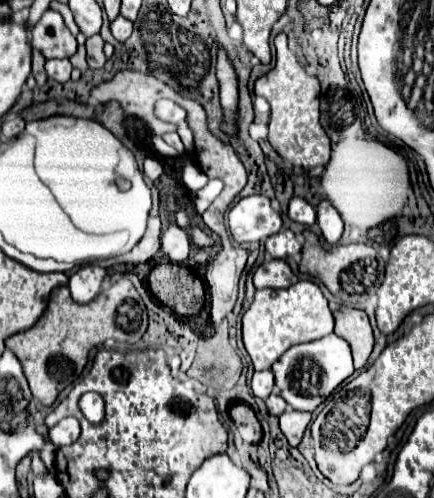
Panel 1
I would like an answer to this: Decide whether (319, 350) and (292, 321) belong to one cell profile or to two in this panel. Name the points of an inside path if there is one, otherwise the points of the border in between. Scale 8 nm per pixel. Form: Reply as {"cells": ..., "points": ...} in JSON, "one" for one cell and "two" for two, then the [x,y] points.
{"cells":"two","points":[[271,369],[272,365],[289,348],[307,342],[314,342],[334,333]]}

